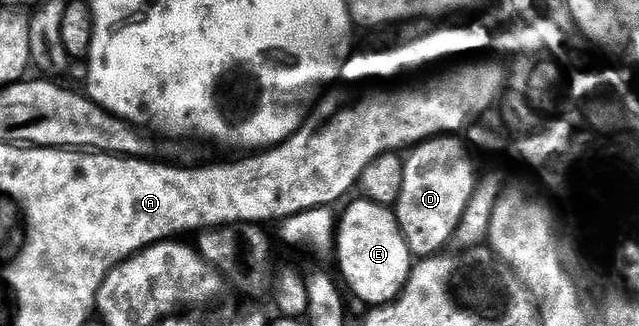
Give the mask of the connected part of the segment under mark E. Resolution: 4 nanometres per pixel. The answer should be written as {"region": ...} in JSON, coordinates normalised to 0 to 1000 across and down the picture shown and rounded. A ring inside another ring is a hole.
{"region":[[[573,613],[560,617],[529,672],[521,779],[526,794],[531,788],[531,828],[537,837],[535,862],[540,877],[543,862],[541,887],[549,887],[565,923],[576,926],[576,942],[585,945],[601,939],[604,926],[612,926],[629,902],[643,844],[646,785],[640,773],[640,748],[634,748],[634,724],[621,687],[617,641]]]}

